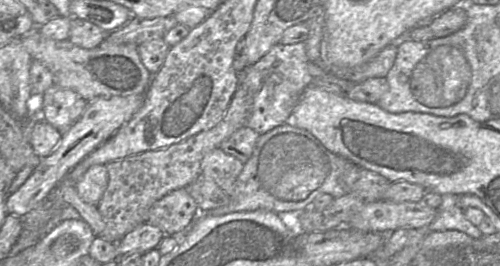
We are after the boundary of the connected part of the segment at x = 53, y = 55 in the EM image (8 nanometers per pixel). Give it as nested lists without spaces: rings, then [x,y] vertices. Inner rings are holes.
[[[36,26],[18,39],[33,61],[43,63],[53,75],[54,85],[79,94],[87,103],[98,98],[144,94],[151,83],[151,74],[143,66],[135,44],[112,44],[105,39],[91,49],[74,45],[68,39],[57,41],[46,38]]]

